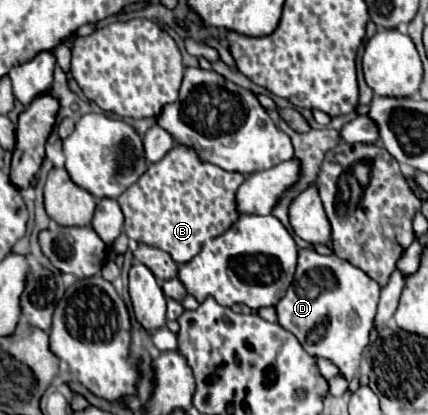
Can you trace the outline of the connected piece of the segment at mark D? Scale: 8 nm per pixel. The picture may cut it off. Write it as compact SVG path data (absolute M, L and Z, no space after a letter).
M300 249L294 281L276 305L278 323L298 339L308 355L332 361L340 377L352 381L360 377L360 363L370 343L380 289L378 281L350 261L336 255L324 257L312 249Z

